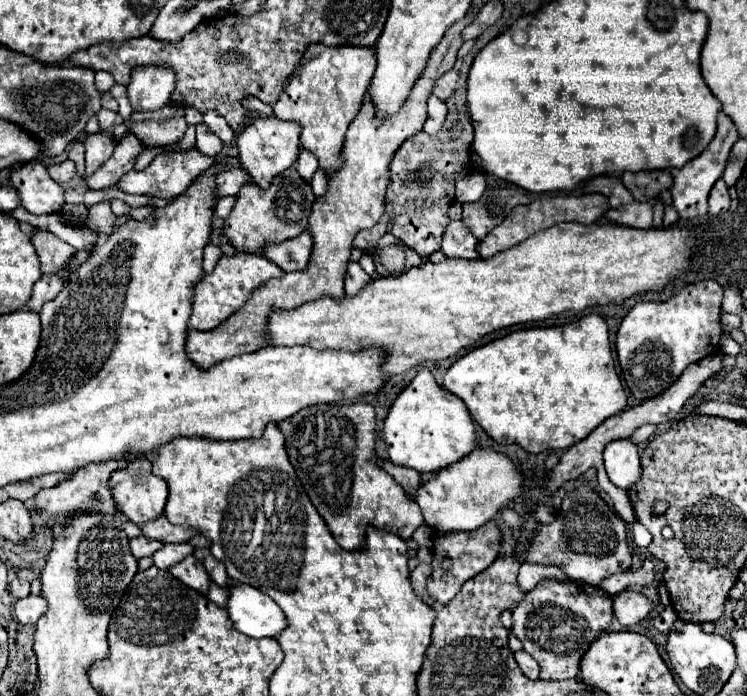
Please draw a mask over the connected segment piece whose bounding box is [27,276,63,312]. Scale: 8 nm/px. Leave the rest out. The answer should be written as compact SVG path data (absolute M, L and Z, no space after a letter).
M41 276L33 286L33 296L27 306L33 312L39 312L47 300L53 300L55 294L61 292L61 288L63 288L63 282L59 280L59 276Z

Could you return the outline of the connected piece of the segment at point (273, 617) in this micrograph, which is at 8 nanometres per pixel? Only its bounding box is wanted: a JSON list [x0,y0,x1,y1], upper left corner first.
[227,582,287,638]

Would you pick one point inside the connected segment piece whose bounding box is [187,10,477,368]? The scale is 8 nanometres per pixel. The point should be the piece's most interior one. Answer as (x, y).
(355, 198)

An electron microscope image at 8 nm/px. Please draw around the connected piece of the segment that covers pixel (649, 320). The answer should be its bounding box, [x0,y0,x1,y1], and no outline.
[615,280,723,400]

